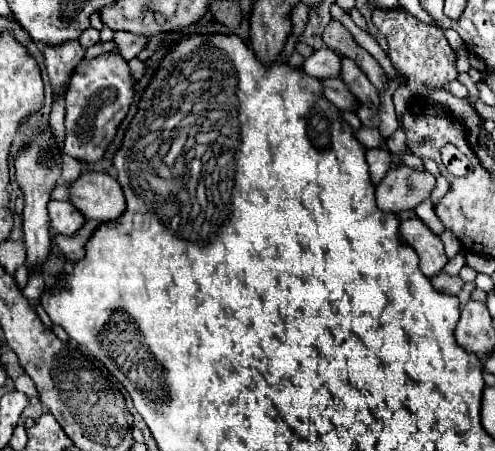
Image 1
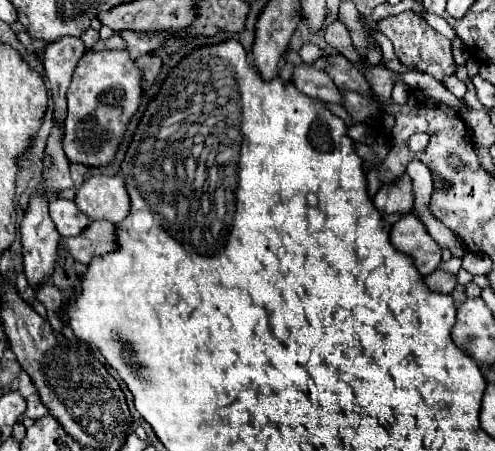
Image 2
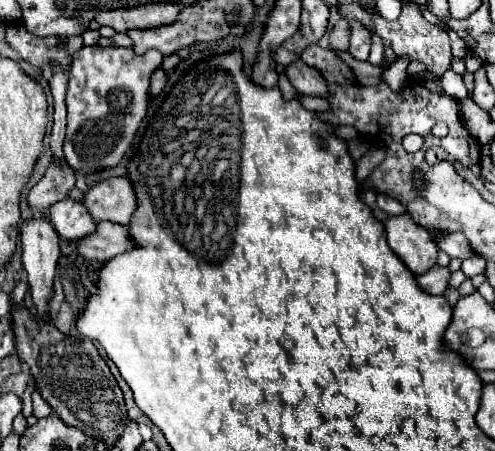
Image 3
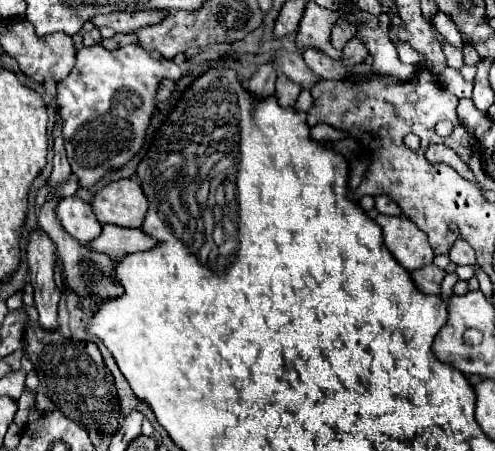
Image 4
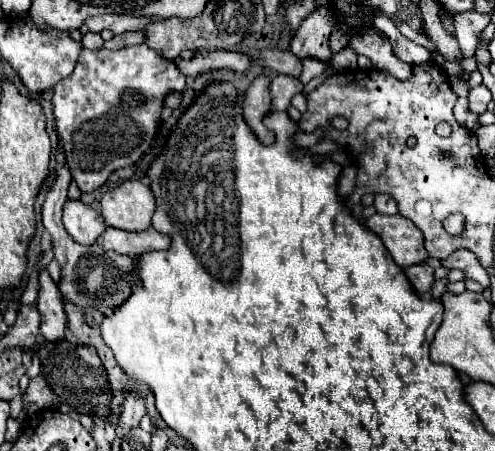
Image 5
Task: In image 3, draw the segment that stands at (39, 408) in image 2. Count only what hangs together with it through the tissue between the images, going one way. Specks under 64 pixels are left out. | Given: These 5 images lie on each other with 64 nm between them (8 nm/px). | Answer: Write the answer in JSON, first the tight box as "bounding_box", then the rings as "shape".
{"bounding_box":[32,390,52,418],"shape":[[[38,390],[32,393],[32,405],[33,405],[33,415],[37,418],[43,418],[48,416],[52,412],[52,408],[49,404],[42,398]]]}

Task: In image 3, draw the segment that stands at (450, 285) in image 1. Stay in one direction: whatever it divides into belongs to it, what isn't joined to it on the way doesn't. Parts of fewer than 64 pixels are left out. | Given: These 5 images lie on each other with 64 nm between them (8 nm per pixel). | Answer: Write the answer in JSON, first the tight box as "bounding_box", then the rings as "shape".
{"bounding_box":[416,266,450,294],"shape":[[[434,266],[432,270],[428,270],[426,274],[416,276],[418,286],[428,292],[428,294],[444,294],[446,292],[446,284],[450,278],[450,270],[442,268],[442,266]]]}

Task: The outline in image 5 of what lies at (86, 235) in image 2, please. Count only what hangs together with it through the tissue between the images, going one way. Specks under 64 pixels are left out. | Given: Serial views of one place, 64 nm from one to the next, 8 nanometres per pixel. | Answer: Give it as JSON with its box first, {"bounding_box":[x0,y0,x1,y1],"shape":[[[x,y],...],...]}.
{"bounding_box":[98,226,172,256],"shape":[[[108,226],[98,242],[102,244],[102,248],[108,248],[120,254],[142,256],[152,250],[168,250],[172,240],[168,234],[162,234],[154,228],[144,232],[124,232],[124,230]]]}

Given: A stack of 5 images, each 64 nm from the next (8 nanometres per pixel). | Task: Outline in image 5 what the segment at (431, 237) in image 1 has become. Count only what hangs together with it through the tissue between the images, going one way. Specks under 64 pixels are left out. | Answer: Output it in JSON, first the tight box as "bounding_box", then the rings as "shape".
{"bounding_box":[364,212,428,268],"shape":[[[376,212],[374,216],[364,220],[364,226],[380,236],[386,250],[400,268],[426,262],[428,252],[422,242],[424,236],[408,218],[400,214],[386,216]]]}

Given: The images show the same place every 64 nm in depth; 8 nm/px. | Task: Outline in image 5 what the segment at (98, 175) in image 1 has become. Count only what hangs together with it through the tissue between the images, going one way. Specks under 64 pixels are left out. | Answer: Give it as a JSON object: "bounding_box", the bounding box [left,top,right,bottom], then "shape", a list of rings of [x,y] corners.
{"bounding_box":[100,180,156,232],"shape":[[[124,180],[102,196],[100,206],[108,226],[126,232],[142,232],[152,226],[156,198],[146,182]]]}

